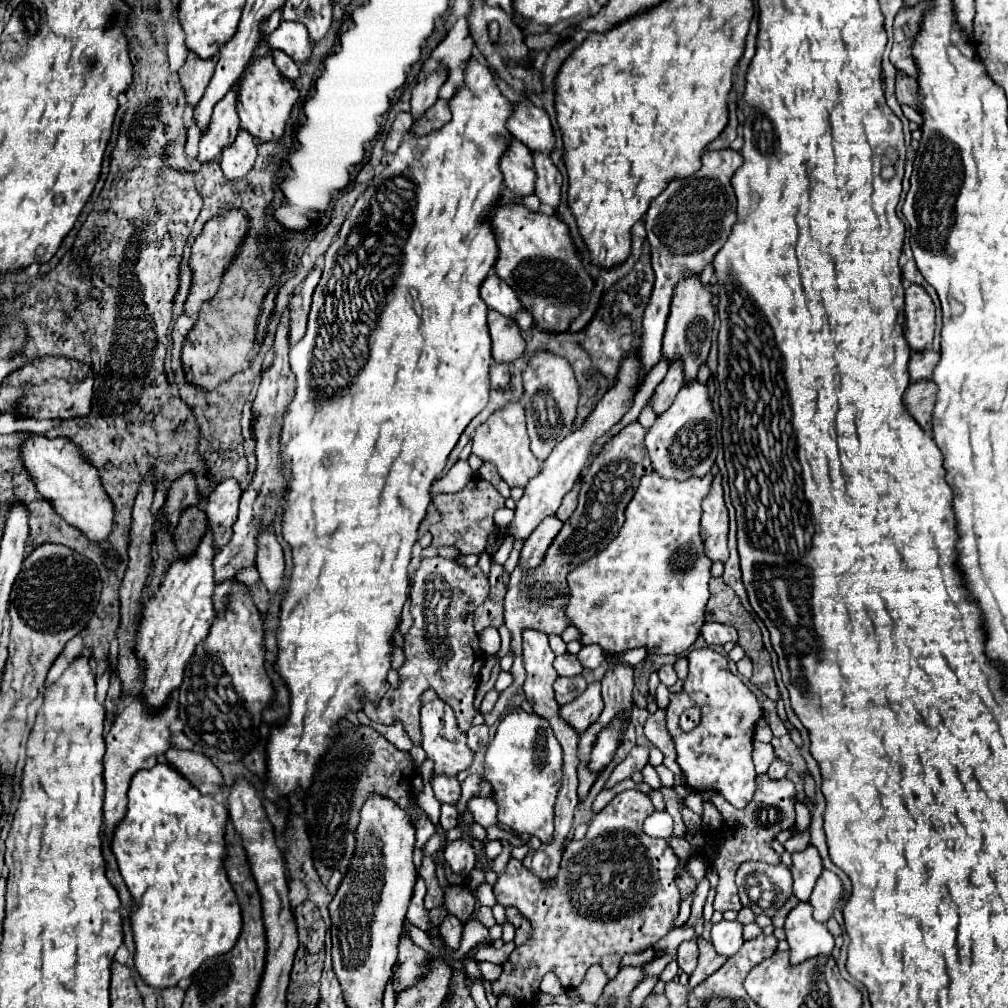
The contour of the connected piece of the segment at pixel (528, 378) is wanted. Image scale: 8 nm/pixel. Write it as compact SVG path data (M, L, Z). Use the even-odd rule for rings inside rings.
M538 352L528 368L524 370L524 410L528 420L528 434L530 434L530 448L538 460L546 460L552 448L564 440L572 430L572 422L576 416L576 404L578 404L578 382L574 378L574 372L566 358L550 354L550 352Z

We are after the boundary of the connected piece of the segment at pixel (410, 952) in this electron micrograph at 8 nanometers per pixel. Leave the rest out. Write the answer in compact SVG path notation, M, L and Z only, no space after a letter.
M402 934L402 938L400 938L398 964L400 964L400 970L398 970L396 980L394 980L394 990L396 992L414 984L424 974L426 952L422 952L422 948L414 946L414 942L410 940L408 934Z

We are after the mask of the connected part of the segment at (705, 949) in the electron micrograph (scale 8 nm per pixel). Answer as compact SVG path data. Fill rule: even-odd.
M698 938L698 948L700 948L700 956L698 956L696 970L690 974L688 988L696 988L700 982L704 982L710 974L714 974L726 962L726 956L716 954L712 944L706 942L704 938Z

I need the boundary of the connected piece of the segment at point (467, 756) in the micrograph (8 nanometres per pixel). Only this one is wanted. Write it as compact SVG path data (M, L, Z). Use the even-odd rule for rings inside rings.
M426 690L422 694L422 712L420 712L420 730L422 730L422 748L426 756L434 762L436 776L456 776L472 764L474 752L466 746L466 732L462 732L456 724L452 708L442 702L434 692Z

